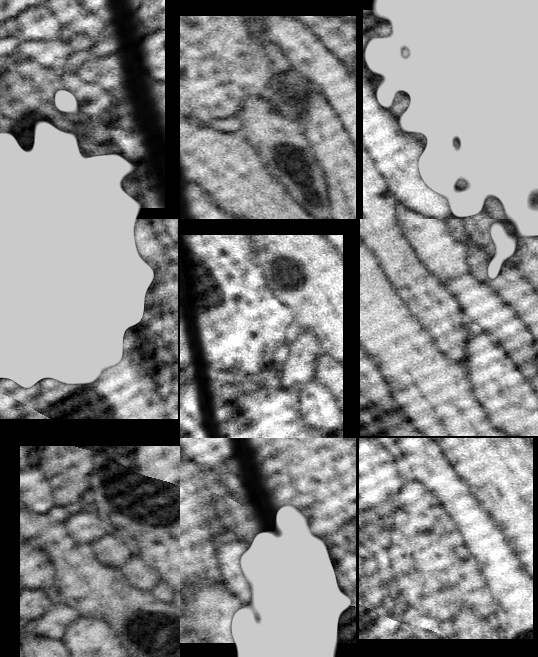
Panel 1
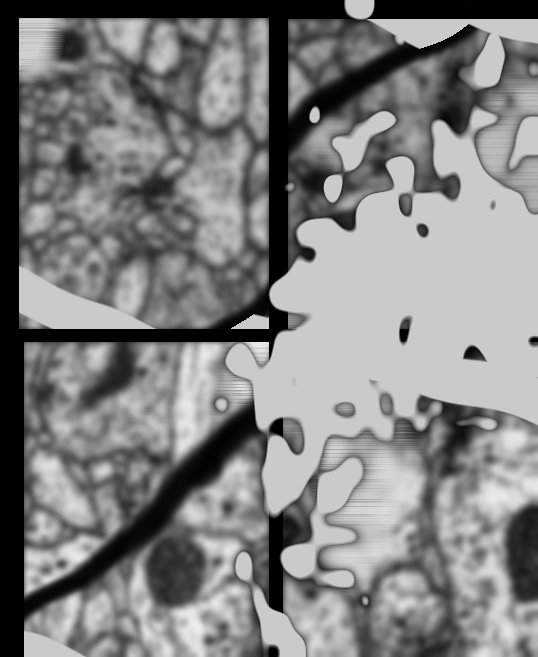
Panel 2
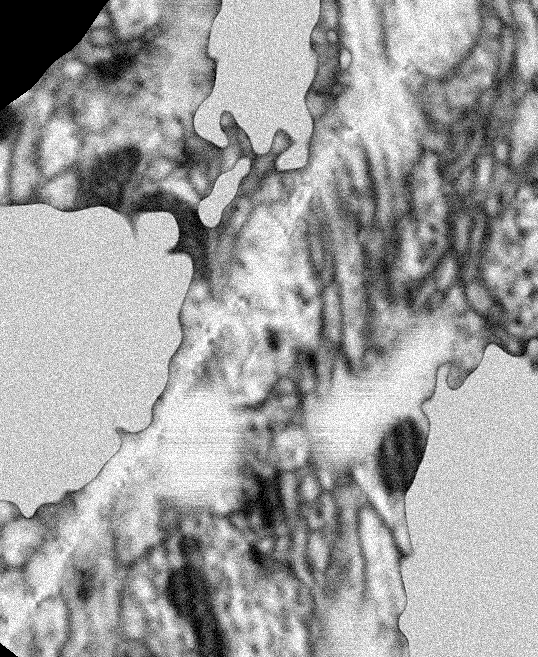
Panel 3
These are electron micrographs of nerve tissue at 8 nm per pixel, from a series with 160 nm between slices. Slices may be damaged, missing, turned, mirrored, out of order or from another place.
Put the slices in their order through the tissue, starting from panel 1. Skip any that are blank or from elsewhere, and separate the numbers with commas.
1, 3, 2

